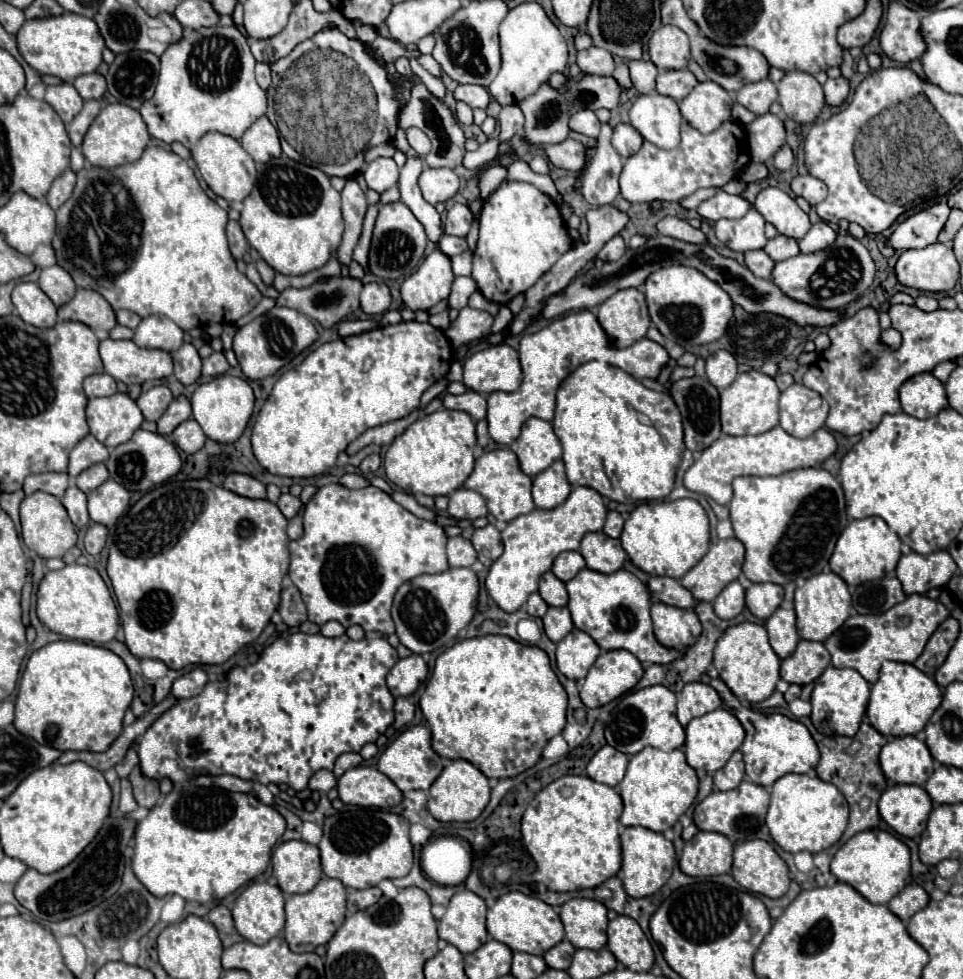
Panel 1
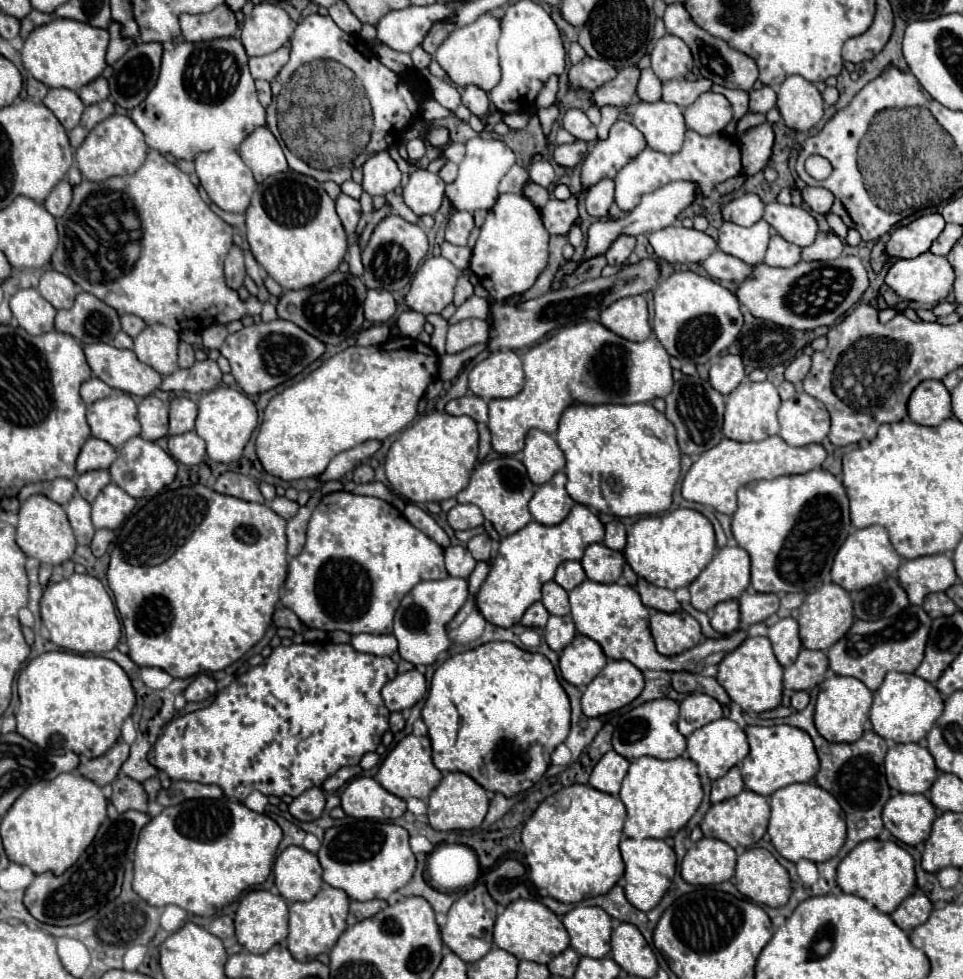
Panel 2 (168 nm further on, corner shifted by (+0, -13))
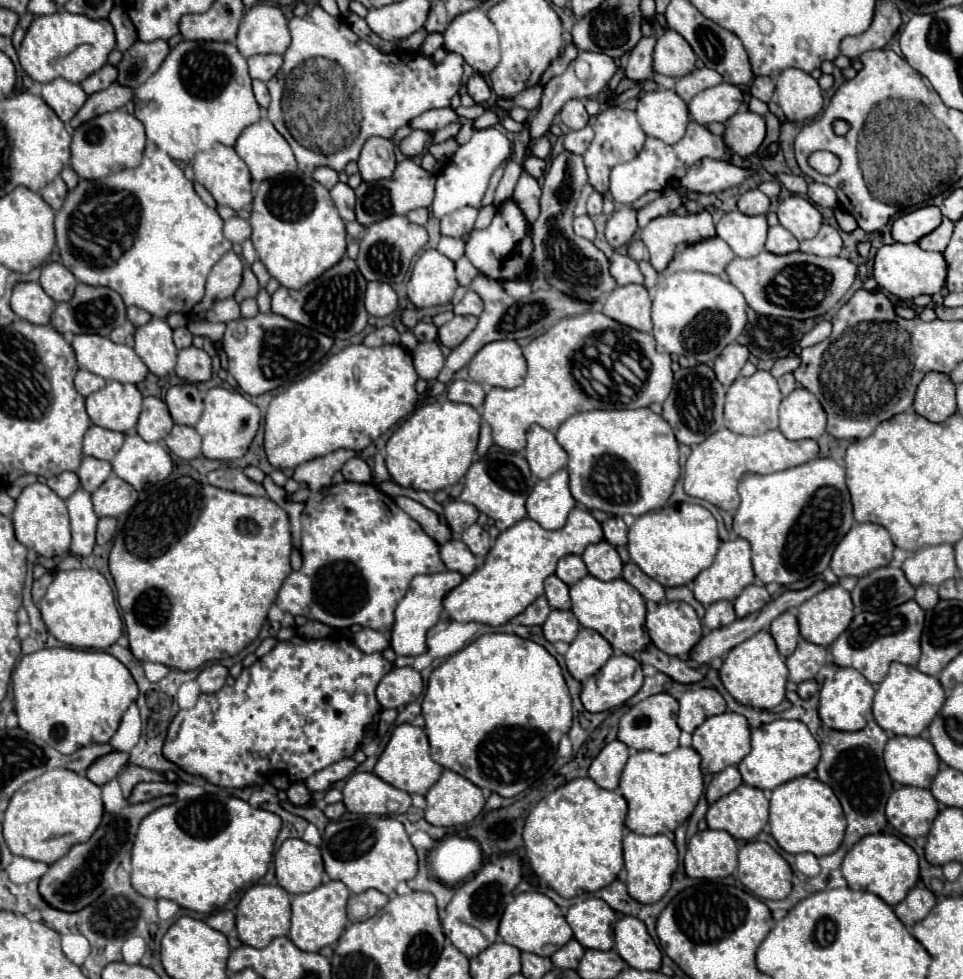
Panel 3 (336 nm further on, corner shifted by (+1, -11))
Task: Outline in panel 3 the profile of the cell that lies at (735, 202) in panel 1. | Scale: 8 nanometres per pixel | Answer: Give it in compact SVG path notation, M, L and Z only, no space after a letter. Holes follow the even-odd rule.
M748 190L738 200L738 210L746 212L748 216L766 214L768 208L770 208L770 198L766 194L762 194L760 190Z

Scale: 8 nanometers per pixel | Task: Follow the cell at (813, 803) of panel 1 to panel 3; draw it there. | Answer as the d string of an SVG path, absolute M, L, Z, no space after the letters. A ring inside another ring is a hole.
M800 776L780 784L770 798L770 834L790 854L812 852L826 856L838 850L846 832L846 818L832 788L818 778Z

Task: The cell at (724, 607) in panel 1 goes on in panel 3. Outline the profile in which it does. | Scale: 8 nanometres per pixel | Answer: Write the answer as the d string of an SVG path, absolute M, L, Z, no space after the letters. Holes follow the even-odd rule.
M720 600L720 602L714 602L706 608L706 614L704 614L704 624L710 628L710 630L716 630L716 628L722 628L722 626L728 626L736 620L736 614L734 614L734 606L732 602L728 600Z

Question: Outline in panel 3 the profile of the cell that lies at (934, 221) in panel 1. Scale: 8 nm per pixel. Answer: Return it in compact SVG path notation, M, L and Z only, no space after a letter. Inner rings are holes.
M924 206L910 214L900 216L892 224L892 238L896 242L918 242L922 236L930 234L942 222L938 206Z

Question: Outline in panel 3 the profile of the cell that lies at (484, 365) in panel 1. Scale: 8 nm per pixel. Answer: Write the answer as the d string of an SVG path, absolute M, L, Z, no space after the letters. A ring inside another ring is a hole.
M496 340L470 360L468 372L482 386L516 388L526 378L526 358L516 340Z

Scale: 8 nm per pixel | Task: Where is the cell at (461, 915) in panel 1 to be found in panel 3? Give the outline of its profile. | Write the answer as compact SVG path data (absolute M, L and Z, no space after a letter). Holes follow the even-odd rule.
M502 856L496 862L486 862L480 872L476 872L470 880L456 886L456 894L446 906L446 918L442 922L444 934L452 940L452 944L466 954L468 958L486 950L490 944L498 940L498 924L506 904L512 898L512 890L522 880L522 868L510 856Z

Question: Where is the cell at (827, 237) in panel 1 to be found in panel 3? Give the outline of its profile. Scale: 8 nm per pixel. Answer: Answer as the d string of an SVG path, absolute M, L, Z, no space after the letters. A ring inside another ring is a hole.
M824 224L814 238L800 242L800 250L816 256L838 256L842 250L842 238L836 228Z

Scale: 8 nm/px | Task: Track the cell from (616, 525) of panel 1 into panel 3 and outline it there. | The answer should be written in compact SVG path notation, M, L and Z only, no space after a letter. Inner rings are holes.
M610 516L608 520L602 522L602 528L604 528L604 538L610 544L614 544L614 546L624 546L626 544L628 528L626 528L626 524L620 516Z

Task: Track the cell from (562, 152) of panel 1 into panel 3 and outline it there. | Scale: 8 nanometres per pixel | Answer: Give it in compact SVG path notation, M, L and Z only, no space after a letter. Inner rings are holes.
M584 126L582 130L572 130L570 134L566 134L564 138L564 148L568 152L578 152L578 154L584 154L586 148L590 146L590 140L594 138L594 130L592 126Z

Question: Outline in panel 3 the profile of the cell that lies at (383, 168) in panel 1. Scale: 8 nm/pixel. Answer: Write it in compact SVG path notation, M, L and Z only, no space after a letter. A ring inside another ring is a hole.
M372 136L366 140L362 146L360 158L358 158L358 168L362 174L362 180L374 182L390 176L396 168L396 156L394 156L394 144L386 138Z

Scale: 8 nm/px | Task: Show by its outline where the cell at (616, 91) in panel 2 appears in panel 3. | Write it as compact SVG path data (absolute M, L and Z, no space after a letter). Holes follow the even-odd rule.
M644 36L632 50L630 62L626 66L626 76L632 80L646 80L652 76L652 50L656 44L656 36Z

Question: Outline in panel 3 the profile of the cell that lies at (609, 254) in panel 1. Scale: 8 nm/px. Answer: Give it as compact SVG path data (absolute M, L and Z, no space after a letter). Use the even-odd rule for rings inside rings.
M622 206L620 210L616 210L616 212L610 216L610 220L608 220L608 224L606 224L606 238L608 238L608 242L612 244L612 248L624 246L624 244L634 236L634 232L638 230L636 214L638 214L636 208Z

